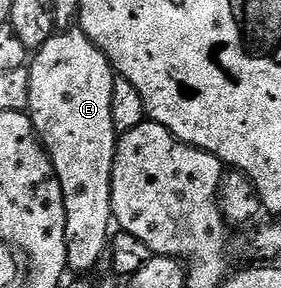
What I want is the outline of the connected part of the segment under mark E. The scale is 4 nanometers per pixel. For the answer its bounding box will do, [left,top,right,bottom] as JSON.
[28,30,119,272]

